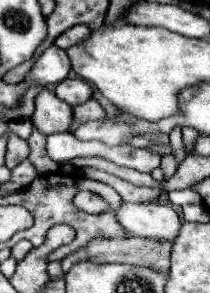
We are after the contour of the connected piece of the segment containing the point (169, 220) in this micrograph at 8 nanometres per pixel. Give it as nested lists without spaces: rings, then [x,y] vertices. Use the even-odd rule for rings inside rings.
[[[122,202],[114,208],[114,216],[118,216],[118,224],[134,236],[174,240],[180,232],[178,214],[158,202]]]

